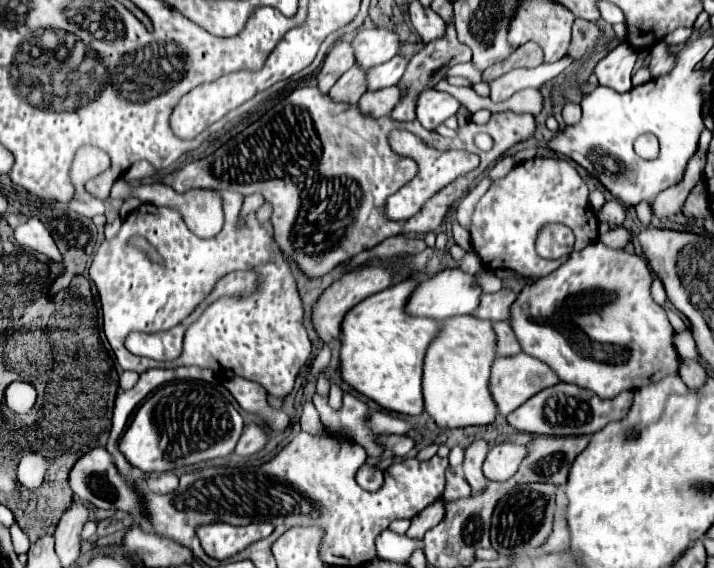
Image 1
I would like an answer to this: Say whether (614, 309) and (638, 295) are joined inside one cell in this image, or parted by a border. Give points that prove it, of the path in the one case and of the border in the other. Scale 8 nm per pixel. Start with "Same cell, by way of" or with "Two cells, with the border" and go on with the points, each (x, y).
Same cell, by way of (626, 301)

